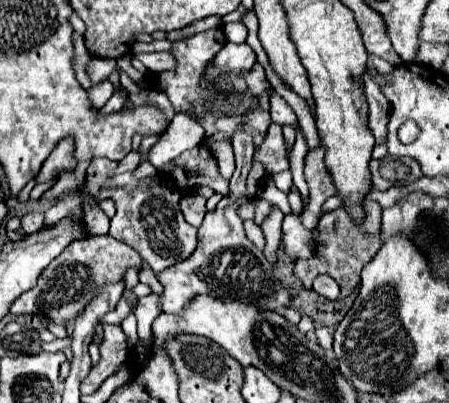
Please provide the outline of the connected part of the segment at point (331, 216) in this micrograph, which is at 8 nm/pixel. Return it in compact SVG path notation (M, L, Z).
M364 201L364 219L362 223L354 223L350 219L350 213L346 211L346 207L338 207L334 211L322 213L318 225L312 231L312 239L314 239L314 249L312 249L312 257L310 259L298 259L296 267L294 267L294 275L302 281L304 287L310 287L312 281L326 273L332 279L338 281L338 285L342 287L342 297L350 295L356 285L360 283L360 271L362 265L368 263L368 259L372 259L372 255L376 255L376 251L380 249L380 205L376 201Z

